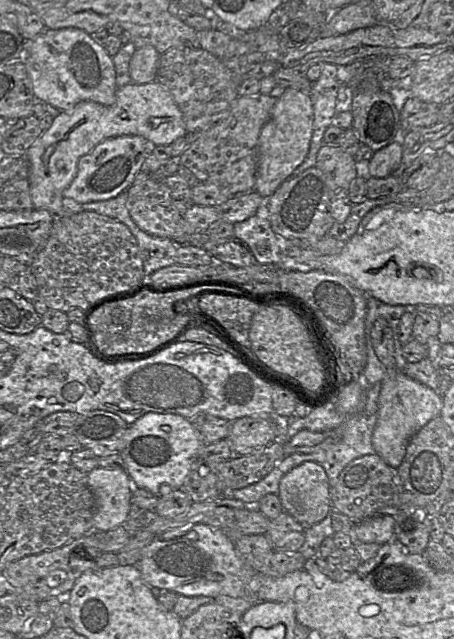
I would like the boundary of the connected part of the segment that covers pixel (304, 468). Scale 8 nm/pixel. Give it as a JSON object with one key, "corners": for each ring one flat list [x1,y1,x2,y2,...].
{"corners":[[304,462,286,473,277,495,284,511,305,527,331,514,328,477,318,463]]}

